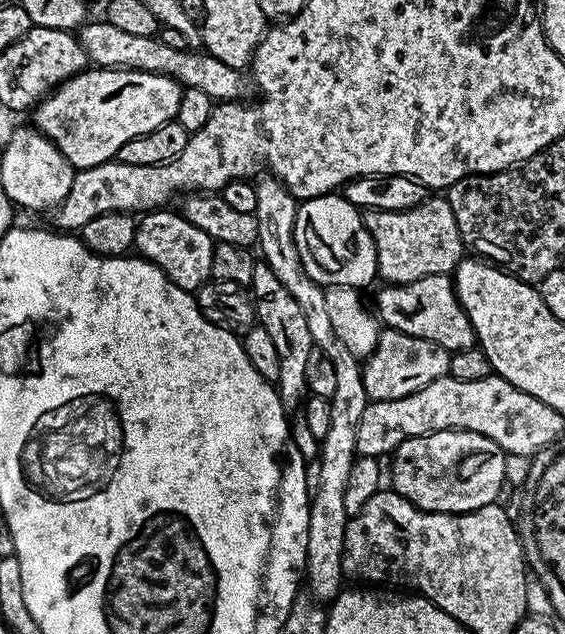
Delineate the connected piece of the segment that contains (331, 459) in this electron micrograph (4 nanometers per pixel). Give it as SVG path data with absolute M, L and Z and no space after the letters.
M264 174L261 180L255 181L256 193L258 194L258 206L255 214L258 218L258 245L259 255L262 257L263 263L270 266L270 270L274 270L274 274L278 274L278 282L282 282L282 286L286 286L286 290L290 290L290 294L294 294L294 302L298 302L298 306L302 310L302 315L306 318L306 326L310 330L310 338L317 351L326 354L326 358L330 358L330 362L334 366L335 385L334 394L330 397L332 405L330 406L330 428L328 429L324 440L318 444L318 465L320 464L320 473L314 476L314 491L310 496L308 513L310 514L310 522L308 523L308 567L306 569L306 588L311 595L315 596L321 602L331 602L340 595L342 585L340 580L345 579L344 571L342 570L342 550L344 549L344 539L346 538L346 526L348 525L348 515L346 514L346 481L350 479L350 466L354 466L357 458L356 443L358 442L358 422L362 422L362 410L366 410L366 406L370 403L366 394L366 386L364 385L364 370L362 360L350 353L349 347L345 345L334 334L333 323L330 322L329 313L326 311L325 289L321 285L315 284L306 274L306 270L302 266L302 262L298 258L298 248L294 242L294 222L296 221L296 209L298 201L295 196L291 196L286 190L286 186L281 180L276 179L271 174Z

